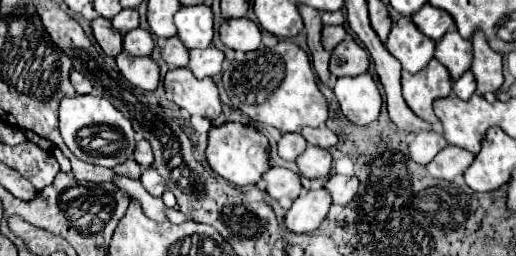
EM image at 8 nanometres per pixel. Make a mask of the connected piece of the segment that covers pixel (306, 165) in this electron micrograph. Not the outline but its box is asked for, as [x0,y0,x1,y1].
[295,145,331,179]

